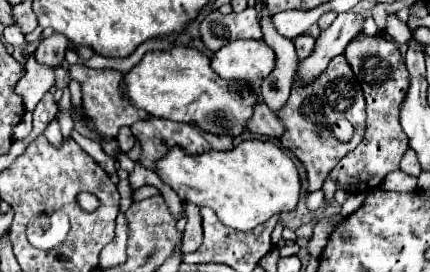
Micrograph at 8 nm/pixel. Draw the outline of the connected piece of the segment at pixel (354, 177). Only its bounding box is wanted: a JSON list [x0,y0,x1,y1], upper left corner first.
[322,33,410,201]

